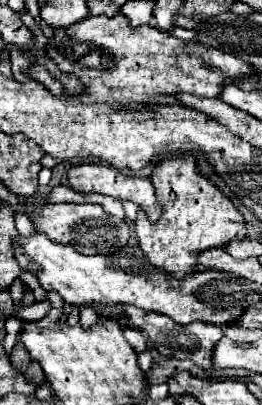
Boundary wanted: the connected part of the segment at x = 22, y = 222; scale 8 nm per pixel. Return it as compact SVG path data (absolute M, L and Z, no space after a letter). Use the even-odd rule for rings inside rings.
M16 211L16 229L18 229L18 233L24 235L24 237L28 237L28 235L34 233L34 227L32 227L30 219L28 219L22 211Z

